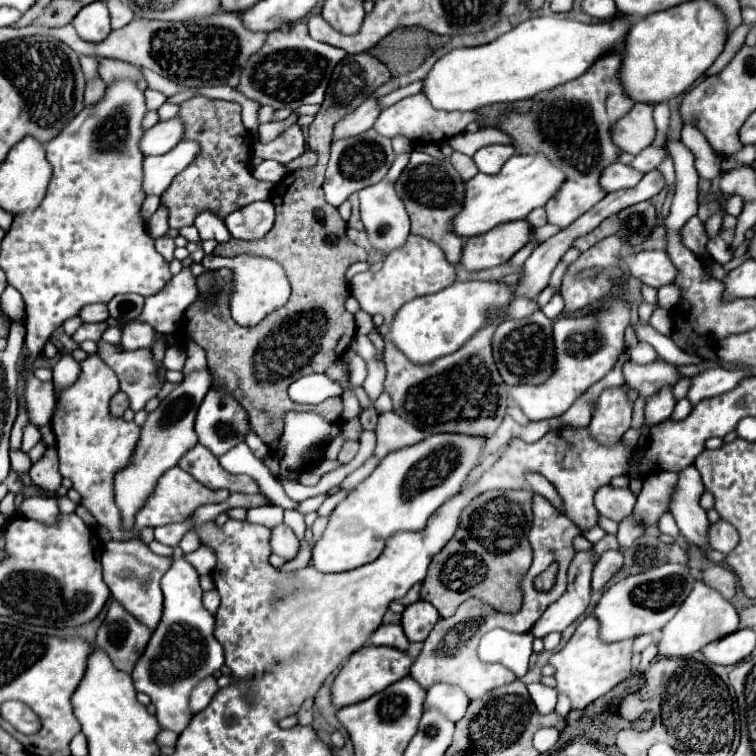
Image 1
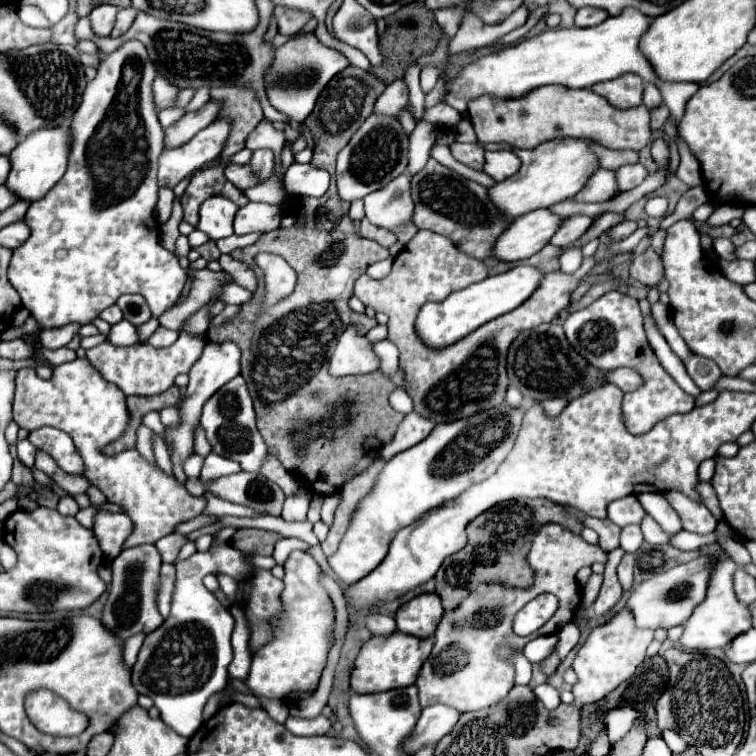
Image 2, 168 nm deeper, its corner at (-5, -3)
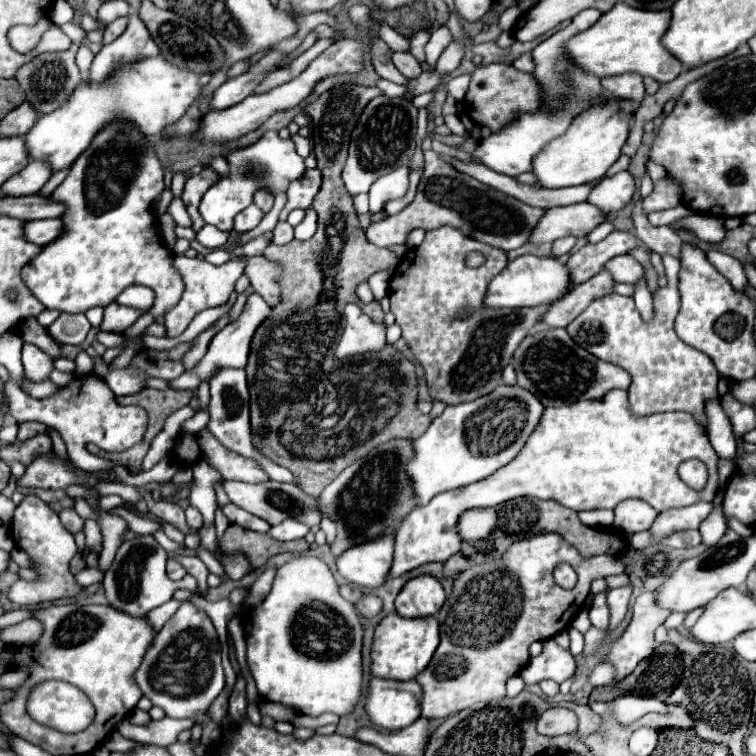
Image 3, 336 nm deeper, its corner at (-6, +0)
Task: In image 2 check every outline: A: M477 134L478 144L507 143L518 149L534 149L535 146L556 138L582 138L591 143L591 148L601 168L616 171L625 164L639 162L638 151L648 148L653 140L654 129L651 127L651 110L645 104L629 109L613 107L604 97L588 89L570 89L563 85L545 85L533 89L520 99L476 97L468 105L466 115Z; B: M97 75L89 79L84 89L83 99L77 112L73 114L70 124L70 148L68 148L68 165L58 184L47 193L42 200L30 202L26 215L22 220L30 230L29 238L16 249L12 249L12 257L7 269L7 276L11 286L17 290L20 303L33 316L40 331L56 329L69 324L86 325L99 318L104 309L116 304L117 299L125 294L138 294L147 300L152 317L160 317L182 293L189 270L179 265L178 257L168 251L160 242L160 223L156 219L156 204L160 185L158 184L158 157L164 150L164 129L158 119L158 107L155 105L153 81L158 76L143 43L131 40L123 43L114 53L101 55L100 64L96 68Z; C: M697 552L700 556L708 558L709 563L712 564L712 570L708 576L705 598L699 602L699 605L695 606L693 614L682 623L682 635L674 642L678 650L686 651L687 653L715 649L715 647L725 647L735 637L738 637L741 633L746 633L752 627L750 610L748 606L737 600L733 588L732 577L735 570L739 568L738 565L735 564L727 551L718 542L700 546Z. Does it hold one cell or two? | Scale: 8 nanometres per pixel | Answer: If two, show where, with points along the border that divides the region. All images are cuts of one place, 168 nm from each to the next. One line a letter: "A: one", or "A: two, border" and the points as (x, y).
A: two, border (591, 143), (597, 143), (612, 149), (629, 149), (637, 152)
B: one
C: one

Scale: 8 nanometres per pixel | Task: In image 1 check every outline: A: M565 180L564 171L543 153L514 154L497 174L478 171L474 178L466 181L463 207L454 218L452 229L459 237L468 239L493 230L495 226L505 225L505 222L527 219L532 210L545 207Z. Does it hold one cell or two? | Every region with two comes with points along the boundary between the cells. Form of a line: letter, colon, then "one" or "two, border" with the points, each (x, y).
A: one

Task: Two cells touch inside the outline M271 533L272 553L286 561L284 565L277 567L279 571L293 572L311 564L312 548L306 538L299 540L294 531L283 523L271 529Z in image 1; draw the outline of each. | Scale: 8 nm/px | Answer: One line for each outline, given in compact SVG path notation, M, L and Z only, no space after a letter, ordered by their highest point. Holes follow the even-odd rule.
M283 523L271 529L270 546L272 553L281 556L286 562L294 560L300 552L300 541L294 531Z
M304 538L300 541L300 552L298 552L298 556L294 560L277 567L277 569L281 572L284 571L284 573L300 570L311 564L311 553L312 548L306 538Z

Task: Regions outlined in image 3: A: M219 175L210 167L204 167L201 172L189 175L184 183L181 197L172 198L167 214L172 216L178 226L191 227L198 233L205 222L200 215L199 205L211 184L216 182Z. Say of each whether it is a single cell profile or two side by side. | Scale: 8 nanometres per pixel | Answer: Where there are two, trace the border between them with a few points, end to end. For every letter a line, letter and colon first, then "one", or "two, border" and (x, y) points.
A: two, border (181, 197), (190, 218), (191, 226)

